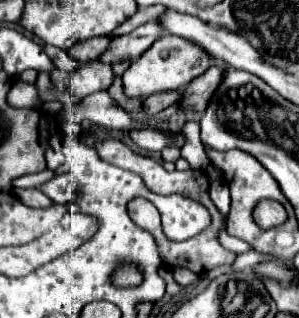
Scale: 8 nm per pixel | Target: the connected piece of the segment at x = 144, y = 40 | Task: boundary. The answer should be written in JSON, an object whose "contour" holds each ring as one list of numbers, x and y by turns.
{"contour":[[149,20,147,24,135,28,131,34,125,34,121,38,111,40,109,48,97,60,103,64,137,60,161,34,163,34,161,24,157,24,155,20]]}

